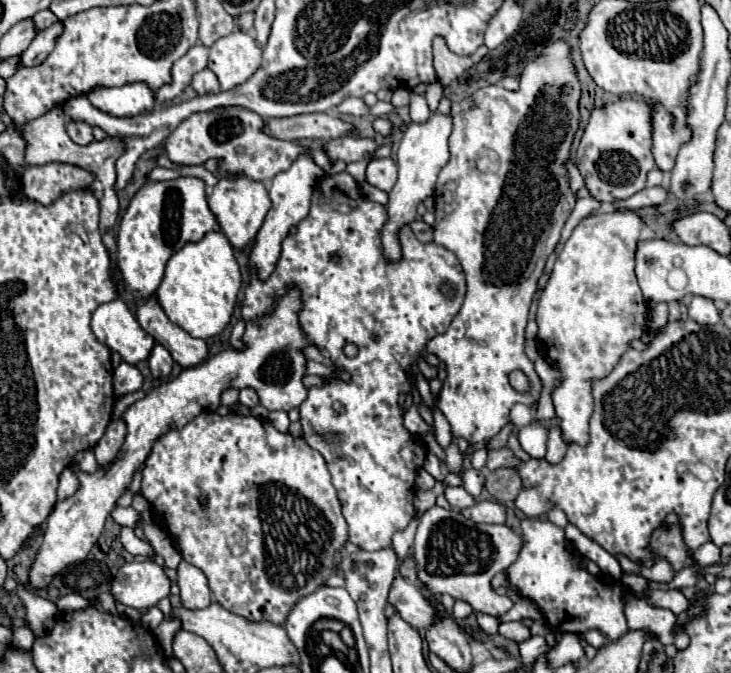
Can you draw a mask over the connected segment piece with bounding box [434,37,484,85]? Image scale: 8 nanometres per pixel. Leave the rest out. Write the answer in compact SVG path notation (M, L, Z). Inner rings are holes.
M442 37L434 39L434 69L436 69L438 81L442 85L456 81L464 71L468 71L472 65L476 65L482 57L484 57L484 45L470 57L458 57L448 49L448 45Z

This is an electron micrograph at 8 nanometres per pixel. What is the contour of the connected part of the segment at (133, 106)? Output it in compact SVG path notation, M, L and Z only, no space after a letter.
M144 81L112 89L92 89L88 99L96 109L114 117L134 117L150 113L156 107L154 89L144 85Z

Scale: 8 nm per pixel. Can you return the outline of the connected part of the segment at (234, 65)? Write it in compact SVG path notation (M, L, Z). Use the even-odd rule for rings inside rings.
M236 29L212 45L208 69L216 73L220 87L228 91L250 79L252 73L260 67L260 61L262 49L256 37L252 33Z

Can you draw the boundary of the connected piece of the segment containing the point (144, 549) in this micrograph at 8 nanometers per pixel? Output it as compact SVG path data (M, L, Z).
M122 527L122 529L120 529L120 541L122 541L124 549L126 549L128 553L132 553L134 557L136 557L136 555L154 557L154 549L150 547L150 543L138 539L132 527Z

